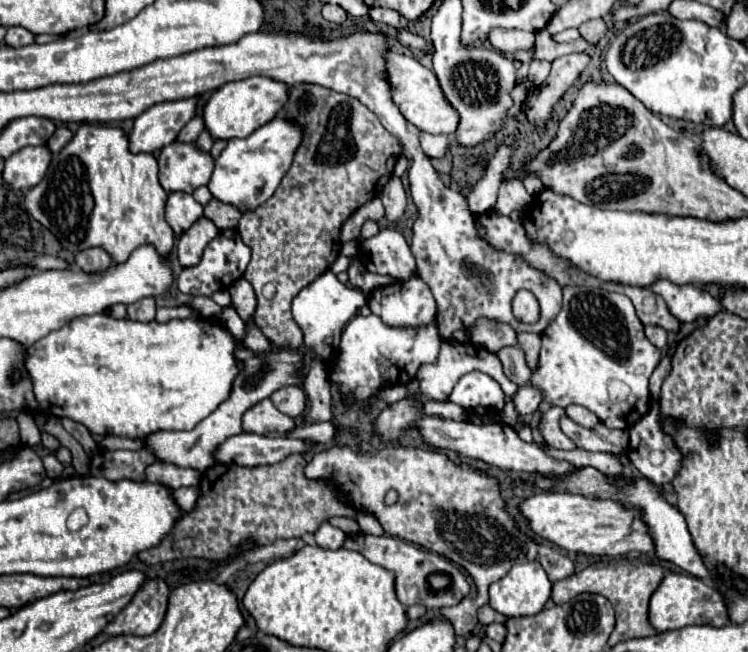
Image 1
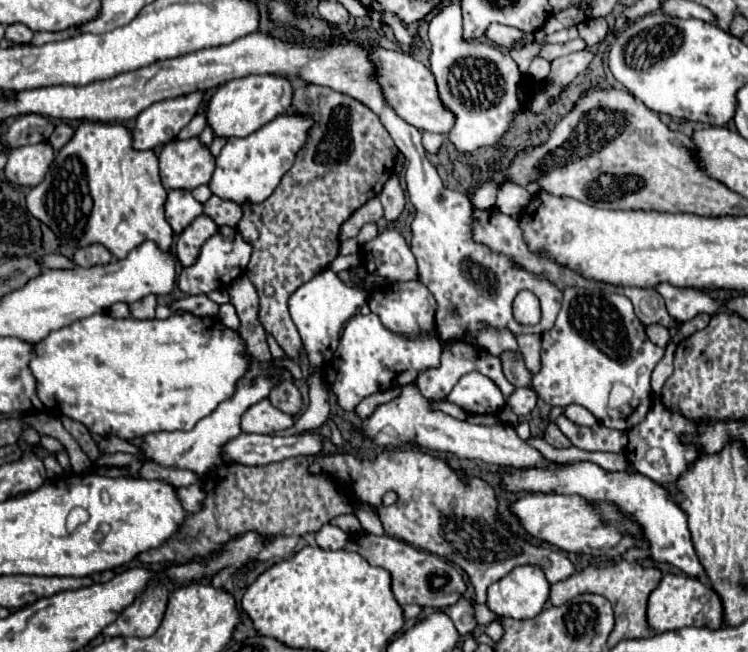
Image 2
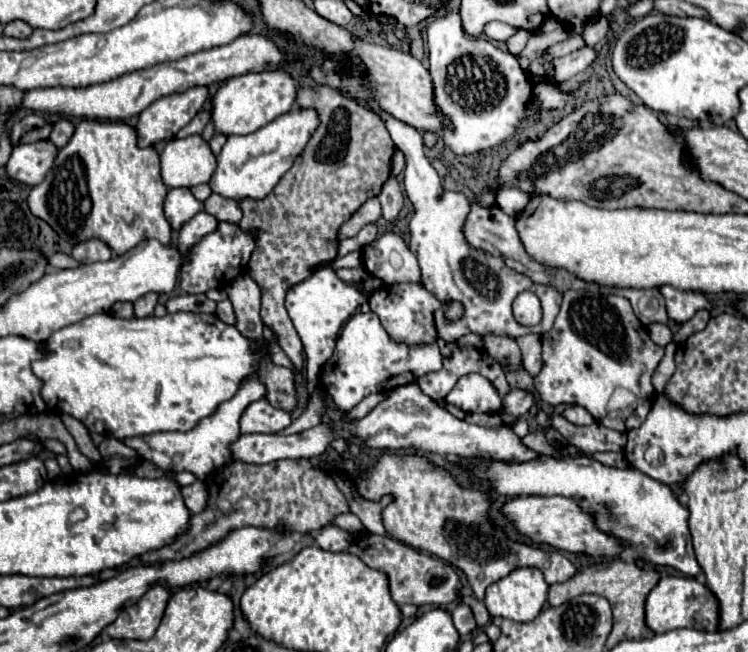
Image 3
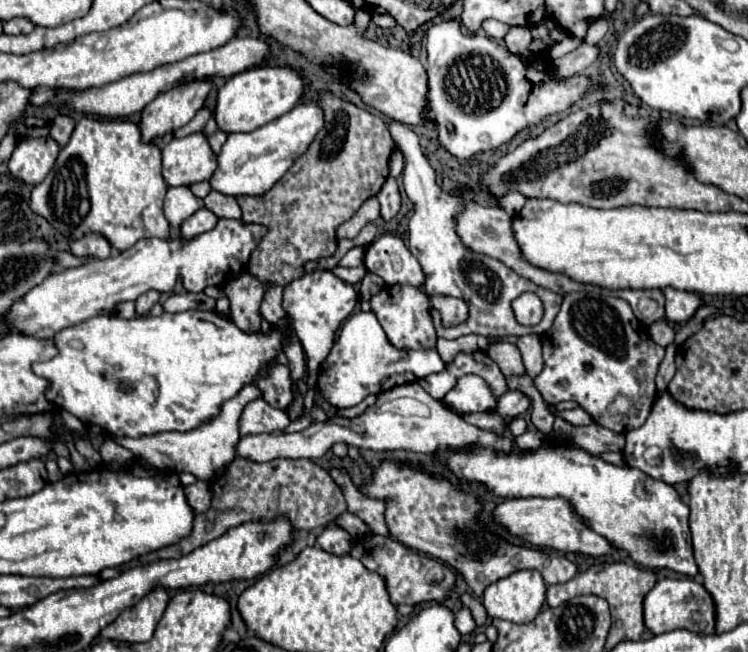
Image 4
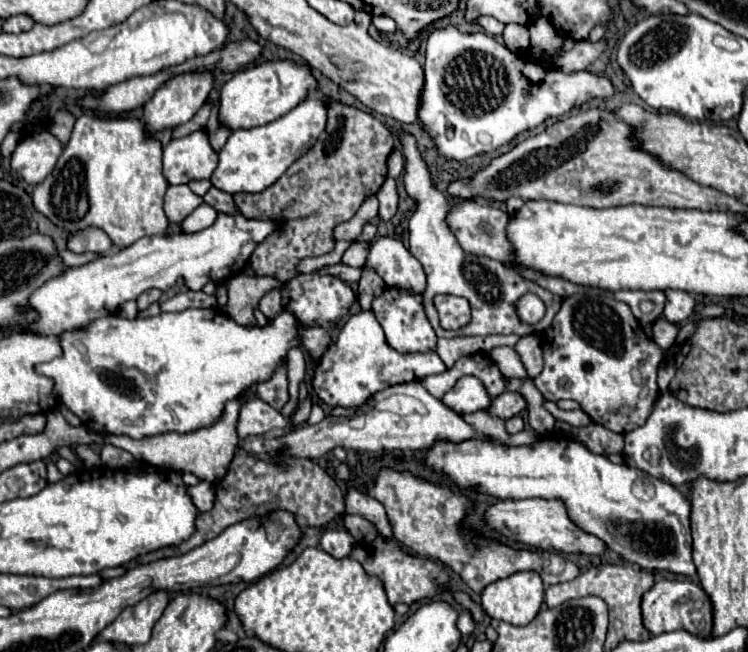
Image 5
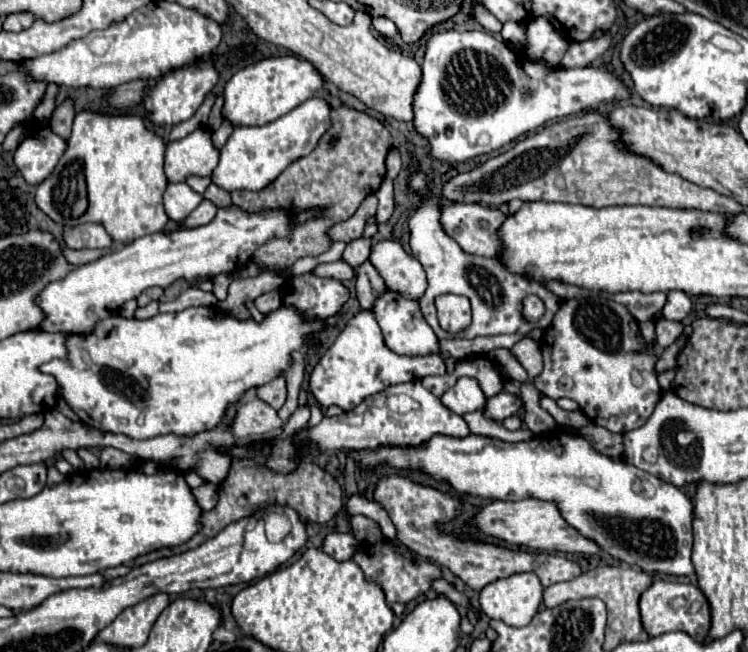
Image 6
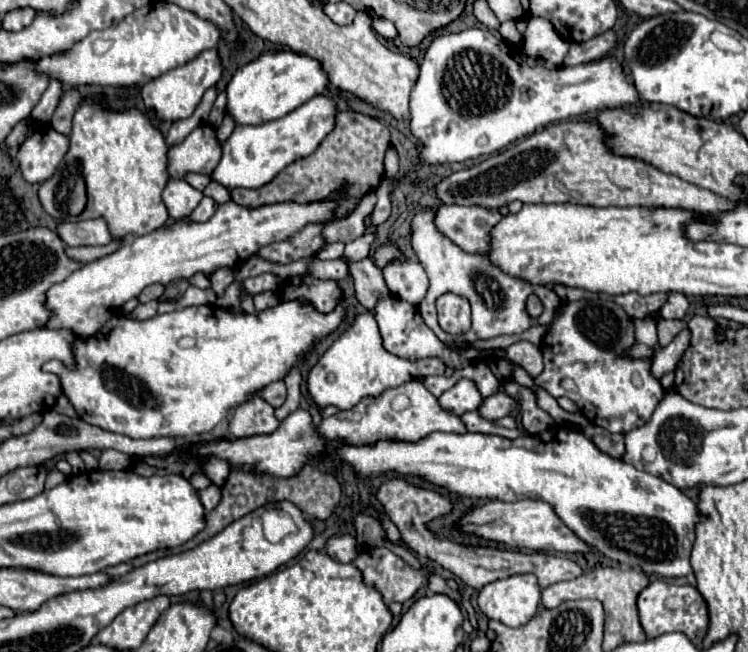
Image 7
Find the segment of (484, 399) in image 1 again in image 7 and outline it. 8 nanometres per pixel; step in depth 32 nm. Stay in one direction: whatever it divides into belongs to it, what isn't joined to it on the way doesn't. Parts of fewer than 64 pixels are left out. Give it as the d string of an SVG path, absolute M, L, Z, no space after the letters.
M462 378L454 388L450 388L438 398L438 404L446 412L452 412L454 416L462 416L464 412L478 410L478 406L482 404L482 396L472 380Z

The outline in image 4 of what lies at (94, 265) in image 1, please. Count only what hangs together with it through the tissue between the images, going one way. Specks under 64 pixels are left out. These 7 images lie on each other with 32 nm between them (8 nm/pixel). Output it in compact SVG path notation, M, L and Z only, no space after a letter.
M88 232L88 236L82 236L82 238L70 242L70 252L76 256L108 258L112 254L112 246L98 232Z

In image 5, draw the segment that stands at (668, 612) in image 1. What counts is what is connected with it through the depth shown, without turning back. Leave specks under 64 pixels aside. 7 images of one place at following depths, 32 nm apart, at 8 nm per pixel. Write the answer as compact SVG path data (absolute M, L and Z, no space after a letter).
M658 580L644 596L642 596L642 622L644 628L652 634L664 634L672 630L686 630L694 636L710 636L712 632L712 604L706 592L688 580Z

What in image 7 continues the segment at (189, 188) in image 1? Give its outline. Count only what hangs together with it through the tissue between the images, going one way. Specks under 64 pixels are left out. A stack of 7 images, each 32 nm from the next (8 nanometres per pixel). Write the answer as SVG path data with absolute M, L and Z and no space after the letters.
M202 124L192 130L182 144L170 146L168 174L182 178L186 172L212 174L222 156L222 142L216 138L216 128Z

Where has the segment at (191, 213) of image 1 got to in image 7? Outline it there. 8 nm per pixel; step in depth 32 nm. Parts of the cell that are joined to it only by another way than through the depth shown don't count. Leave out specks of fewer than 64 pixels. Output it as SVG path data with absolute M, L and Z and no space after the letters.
M168 180L166 188L162 192L162 200L168 208L168 214L174 220L190 216L190 212L198 206L202 196L204 194L196 188L192 188L186 180Z

